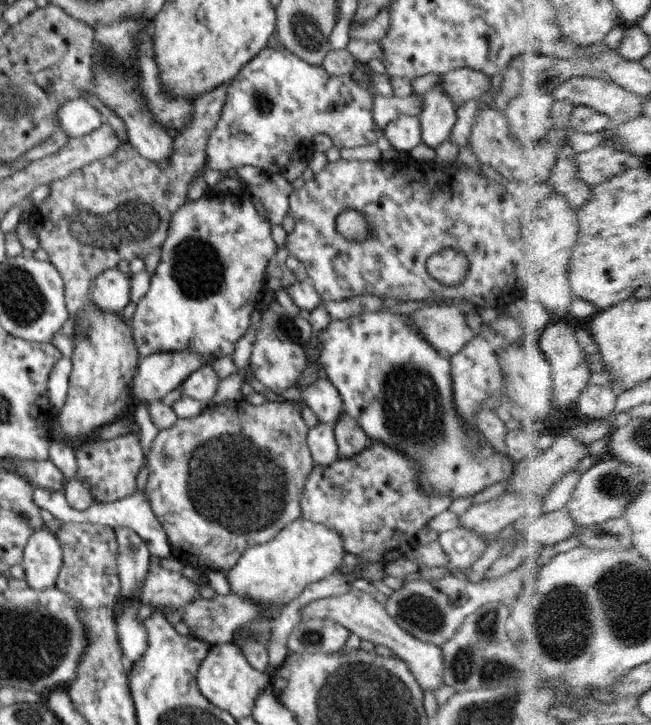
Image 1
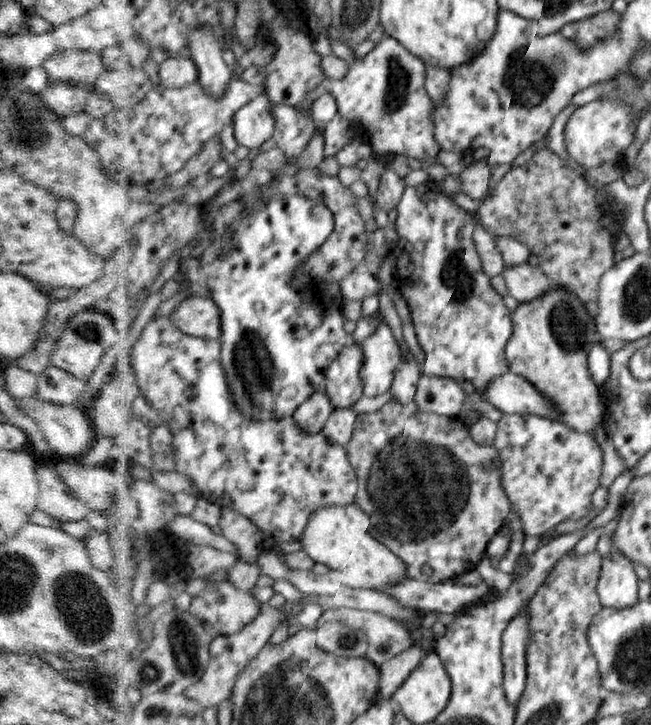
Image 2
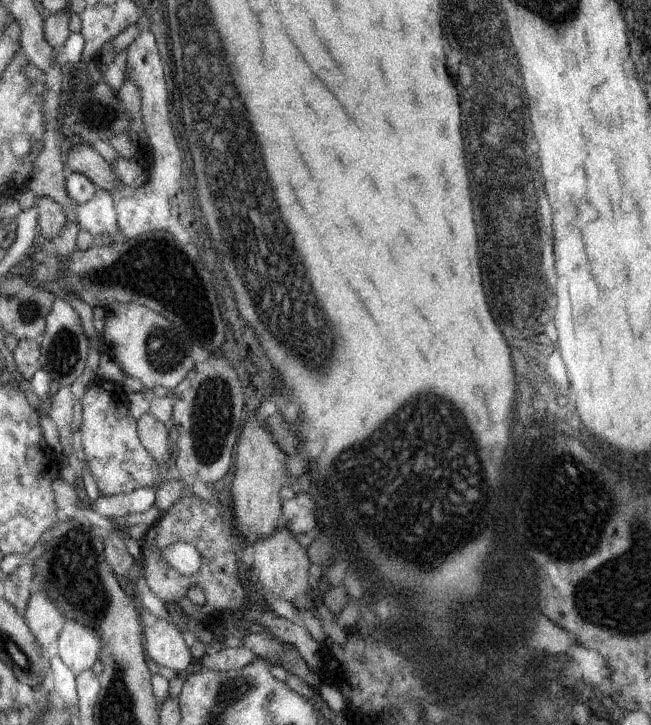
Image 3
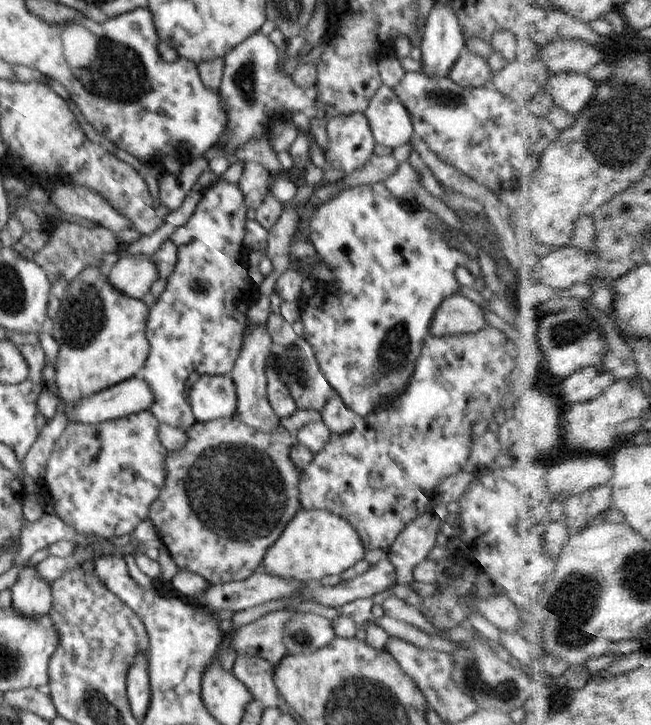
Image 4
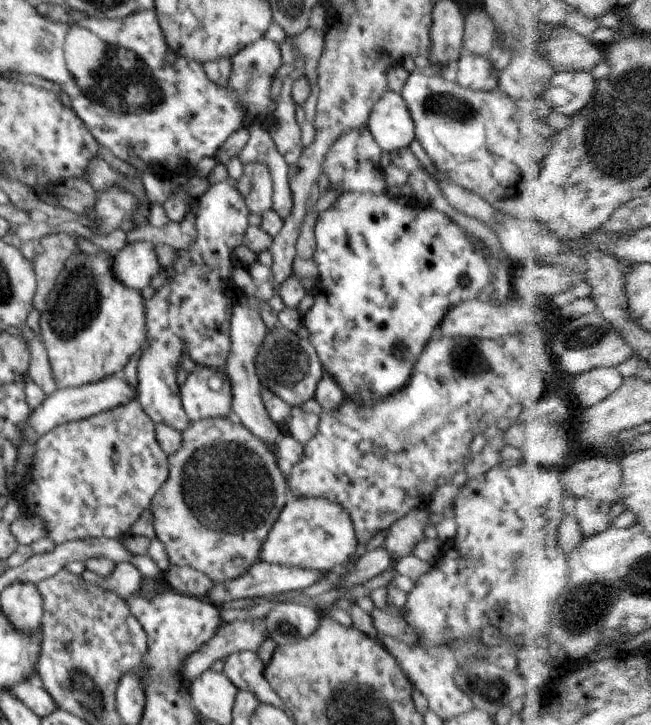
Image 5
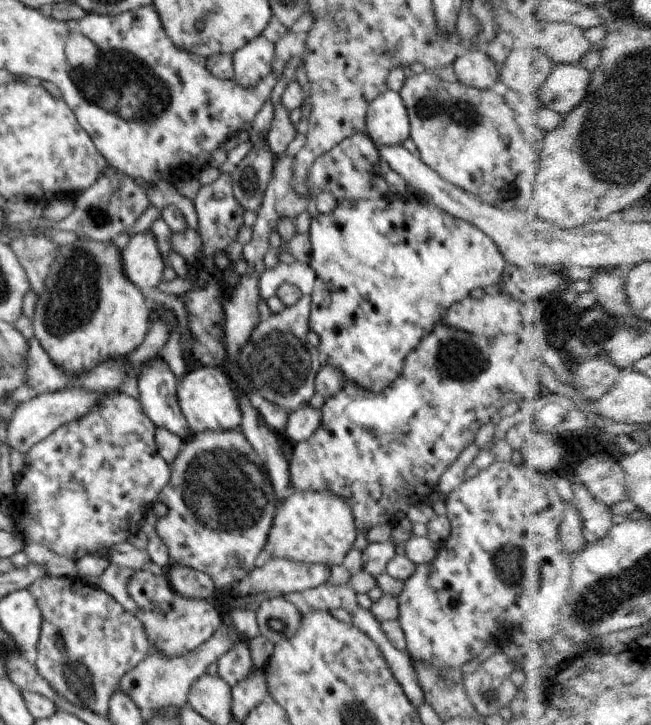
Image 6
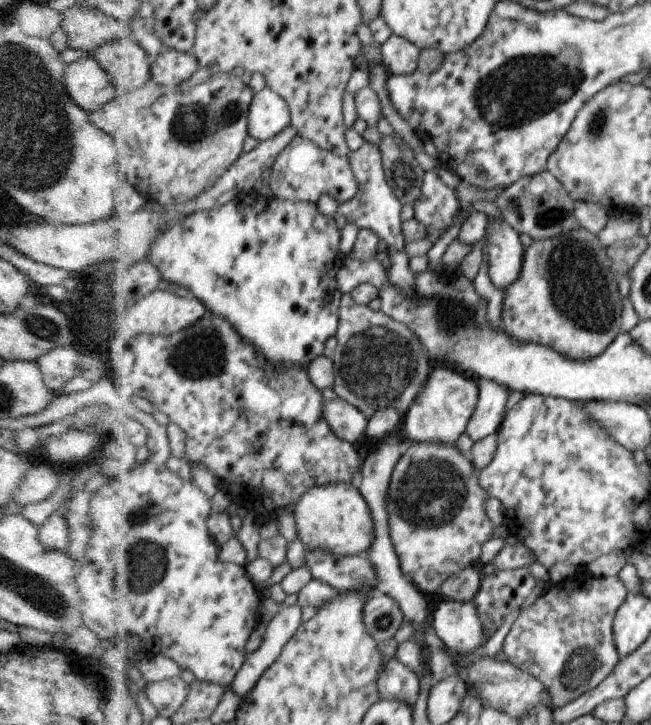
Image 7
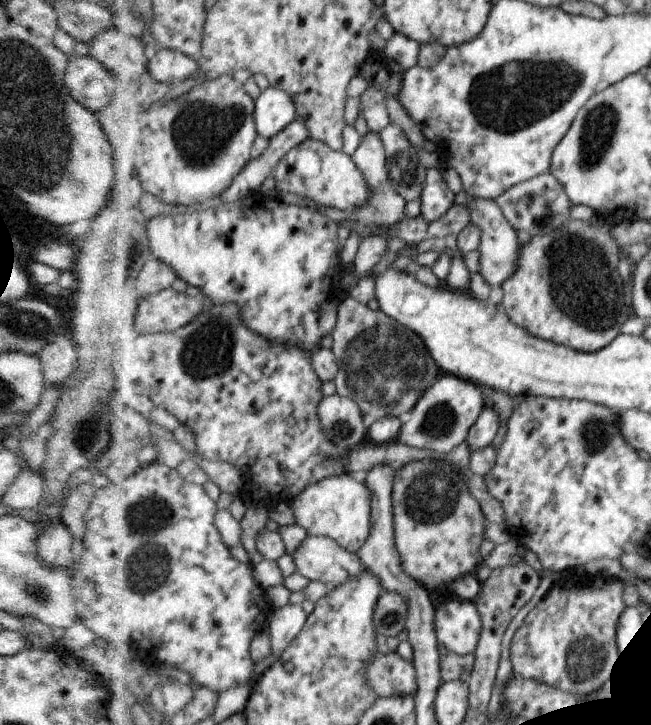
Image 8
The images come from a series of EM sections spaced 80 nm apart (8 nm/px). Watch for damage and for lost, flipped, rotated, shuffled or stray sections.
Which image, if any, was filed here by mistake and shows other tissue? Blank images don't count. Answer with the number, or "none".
3

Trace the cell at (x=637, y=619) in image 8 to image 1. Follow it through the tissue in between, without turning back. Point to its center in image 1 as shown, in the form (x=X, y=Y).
(x=43, y=561)

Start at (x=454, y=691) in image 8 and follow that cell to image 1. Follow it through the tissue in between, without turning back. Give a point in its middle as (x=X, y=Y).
(x=225, y=677)

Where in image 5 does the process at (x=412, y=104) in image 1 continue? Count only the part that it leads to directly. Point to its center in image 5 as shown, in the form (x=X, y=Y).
(x=353, y=165)

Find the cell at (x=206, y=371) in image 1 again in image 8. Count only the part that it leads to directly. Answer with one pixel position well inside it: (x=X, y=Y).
(x=440, y=420)

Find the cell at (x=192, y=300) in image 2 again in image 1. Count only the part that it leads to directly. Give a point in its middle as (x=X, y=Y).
(x=445, y=328)

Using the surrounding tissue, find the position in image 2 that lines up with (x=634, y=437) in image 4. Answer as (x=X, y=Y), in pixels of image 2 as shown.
(x=12, y=437)

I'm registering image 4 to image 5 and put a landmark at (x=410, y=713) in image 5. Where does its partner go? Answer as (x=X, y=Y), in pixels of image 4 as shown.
(x=416, y=719)

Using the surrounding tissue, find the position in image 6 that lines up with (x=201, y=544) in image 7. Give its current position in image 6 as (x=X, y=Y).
(x=449, y=544)

